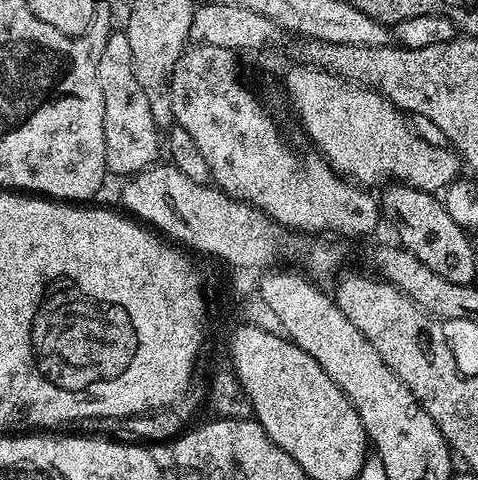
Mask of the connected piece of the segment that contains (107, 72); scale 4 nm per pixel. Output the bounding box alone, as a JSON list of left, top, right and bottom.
[97,31,161,179]

